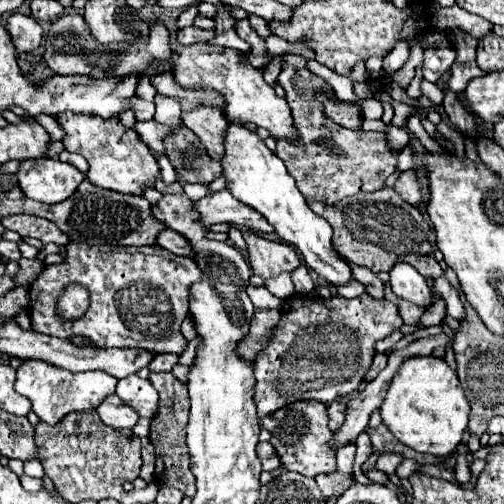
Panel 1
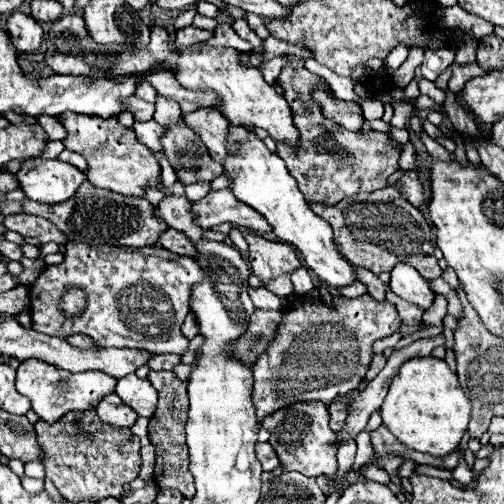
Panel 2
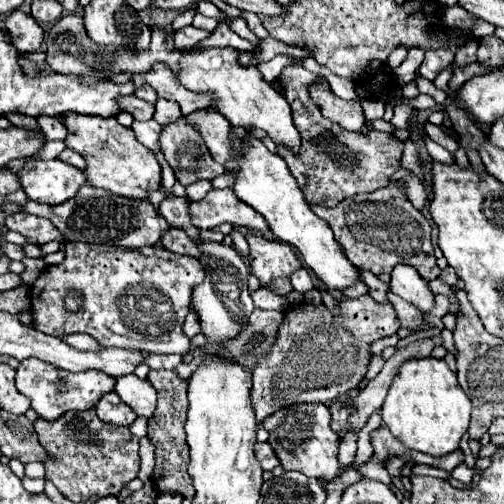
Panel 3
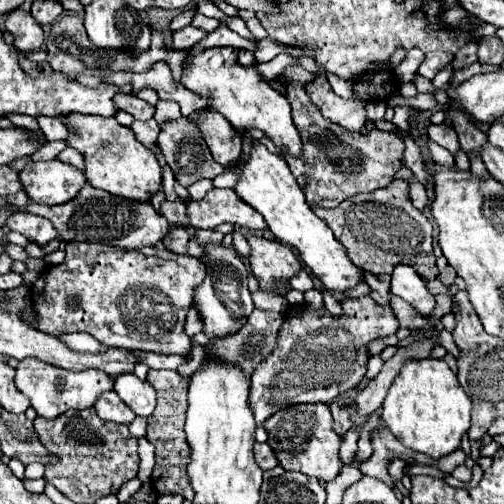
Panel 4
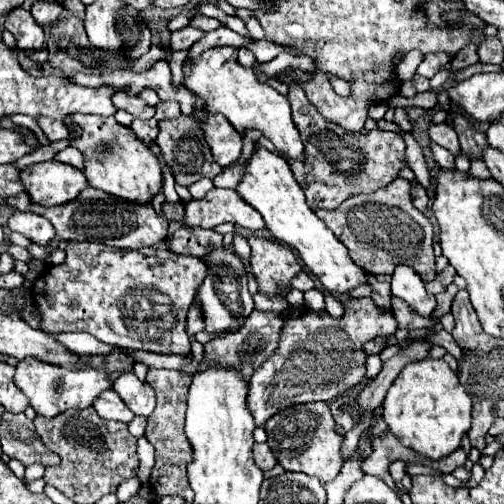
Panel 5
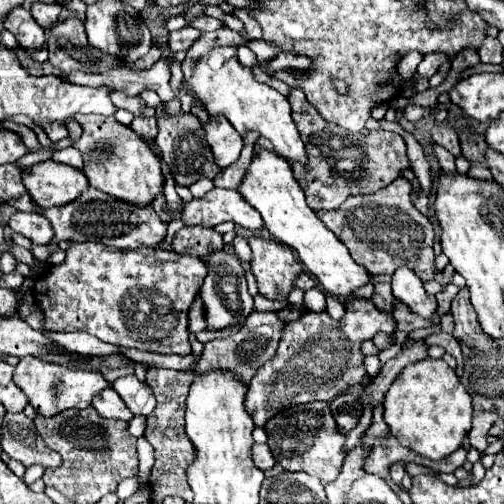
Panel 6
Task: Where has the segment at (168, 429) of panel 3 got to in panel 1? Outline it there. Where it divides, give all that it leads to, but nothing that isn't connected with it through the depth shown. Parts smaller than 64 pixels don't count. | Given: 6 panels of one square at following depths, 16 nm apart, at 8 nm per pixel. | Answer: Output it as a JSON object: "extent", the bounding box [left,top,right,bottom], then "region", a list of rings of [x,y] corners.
{"extent":[150,372,196,496],"region":[[[152,372],[150,382],[160,394],[160,408],[156,416],[152,418],[152,432],[150,432],[150,442],[154,444],[156,450],[156,482],[158,484],[168,484],[178,488],[184,496],[194,496],[196,486],[194,486],[194,474],[190,472],[190,454],[188,454],[188,444],[186,444],[186,422],[188,422],[188,392],[186,384],[180,384],[170,372]]]}

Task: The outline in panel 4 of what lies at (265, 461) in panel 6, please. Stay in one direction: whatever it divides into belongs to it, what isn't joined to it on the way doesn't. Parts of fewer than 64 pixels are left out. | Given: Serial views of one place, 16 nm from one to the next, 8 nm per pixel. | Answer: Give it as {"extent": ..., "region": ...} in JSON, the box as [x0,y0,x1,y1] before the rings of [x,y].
{"extent":[254,442,278,470],"region":[[[266,442],[254,444],[254,456],[256,456],[256,462],[260,464],[262,470],[272,470],[274,466],[278,466],[278,458],[274,456],[272,448]]]}

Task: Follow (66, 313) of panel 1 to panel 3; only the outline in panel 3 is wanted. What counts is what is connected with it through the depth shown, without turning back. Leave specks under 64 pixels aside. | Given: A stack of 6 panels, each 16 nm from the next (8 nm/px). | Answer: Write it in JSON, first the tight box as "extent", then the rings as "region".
{"extent":[64,292,82,312],"region":[[[70,292],[66,298],[64,298],[64,308],[68,312],[78,312],[82,308],[82,294],[80,292]]]}

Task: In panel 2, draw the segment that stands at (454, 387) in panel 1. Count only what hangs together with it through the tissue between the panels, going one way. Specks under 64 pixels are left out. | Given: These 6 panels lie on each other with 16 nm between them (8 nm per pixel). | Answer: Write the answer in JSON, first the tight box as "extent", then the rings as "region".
{"extent":[380,358,470,456],"region":[[[412,358],[406,360],[394,376],[386,400],[380,406],[380,416],[388,430],[408,448],[432,456],[446,456],[454,452],[468,428],[470,400],[460,388],[456,372],[440,358]]]}

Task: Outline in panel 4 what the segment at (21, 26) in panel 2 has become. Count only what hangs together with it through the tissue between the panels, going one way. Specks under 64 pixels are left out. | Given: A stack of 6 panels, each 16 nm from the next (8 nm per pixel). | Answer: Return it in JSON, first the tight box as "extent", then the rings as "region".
{"extent":[6,10,44,52],"region":[[[14,10],[6,18],[6,30],[14,36],[14,46],[20,52],[36,52],[44,42],[42,26],[24,10]]]}

